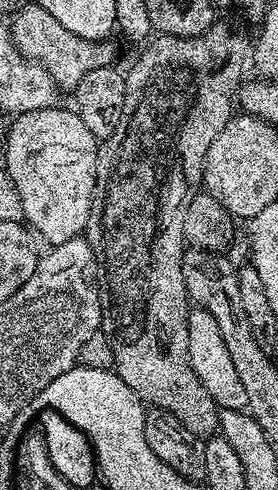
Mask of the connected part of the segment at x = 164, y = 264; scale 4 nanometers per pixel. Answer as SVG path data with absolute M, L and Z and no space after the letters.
M215 23L211 25L208 31L204 31L200 35L195 37L163 37L161 35L155 36L153 40L145 46L146 50L138 57L138 62L131 67L130 71L125 74L126 78L126 94L124 95L124 107L123 114L120 118L120 125L116 128L116 131L112 136L101 142L98 151L98 162L96 163L96 179L94 180L94 198L92 199L92 207L90 208L90 214L88 215L88 223L86 224L85 238L89 241L90 246L94 249L95 258L100 262L100 273L101 276L106 276L106 289L104 285L104 293L108 298L108 308L104 313L104 332L110 339L112 347L112 355L114 356L113 372L117 373L120 379L124 379L124 383L128 383L128 387L132 387L132 391L144 402L147 406L155 409L163 409L166 412L171 412L176 419L180 419L180 423L184 427L188 427L188 430L192 431L193 435L196 435L203 439L209 439L219 432L218 427L218 415L219 408L215 401L212 399L212 395L208 395L208 391L204 391L204 383L200 383L200 379L196 375L196 371L192 371L190 366L190 356L188 355L188 323L186 322L188 316L188 298L186 296L186 284L184 283L184 271L182 270L182 254L184 252L184 238L185 238L185 212L188 211L188 205L192 203L192 199L196 190L202 185L202 168L206 162L206 156L208 155L208 147L212 147L212 139L216 139L216 135L220 135L220 131L224 131L224 127L228 124L232 114L236 109L236 90L243 84L244 76L242 77L242 64L247 64L248 61L248 41L241 37L234 29L225 29L221 23Z

